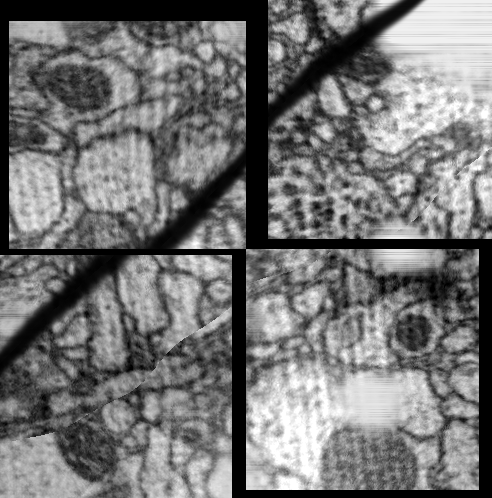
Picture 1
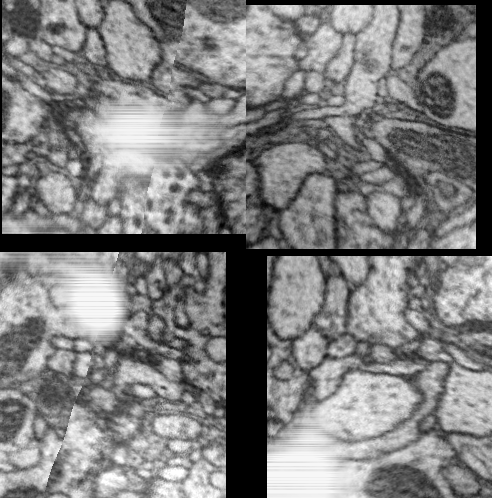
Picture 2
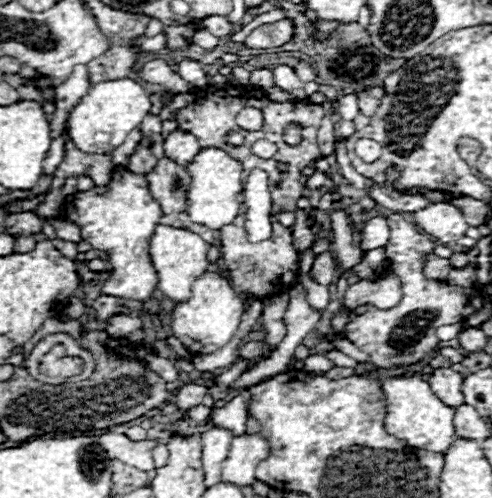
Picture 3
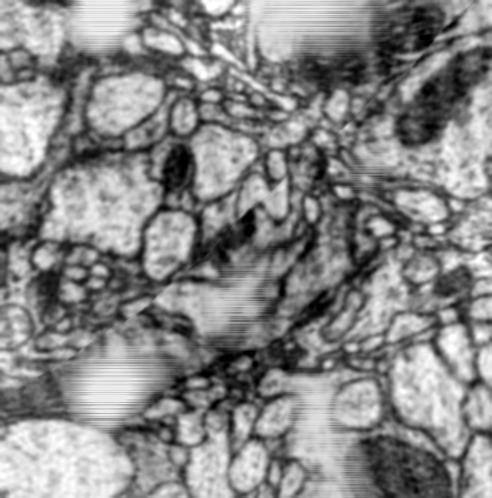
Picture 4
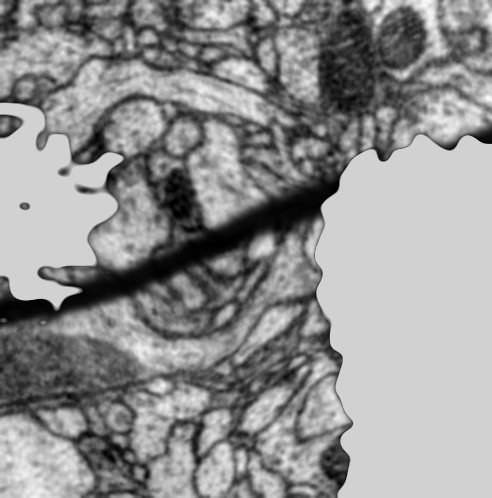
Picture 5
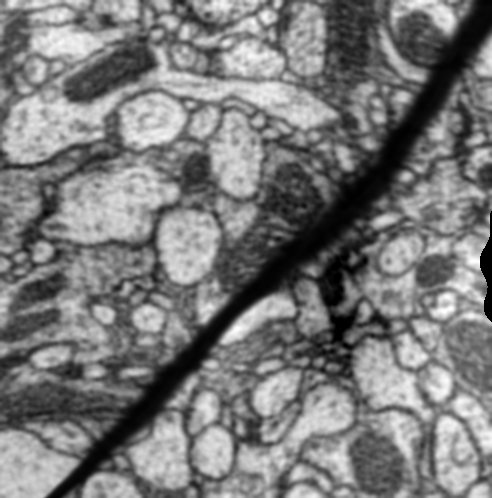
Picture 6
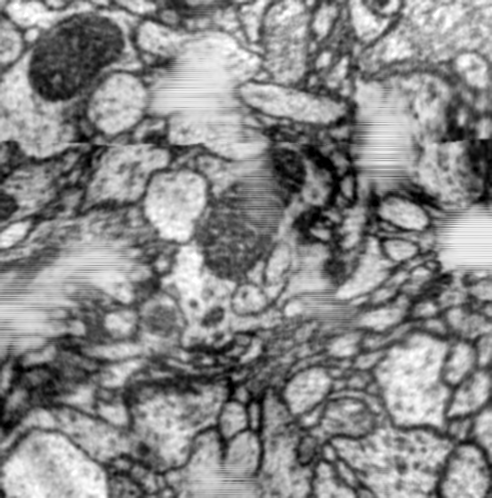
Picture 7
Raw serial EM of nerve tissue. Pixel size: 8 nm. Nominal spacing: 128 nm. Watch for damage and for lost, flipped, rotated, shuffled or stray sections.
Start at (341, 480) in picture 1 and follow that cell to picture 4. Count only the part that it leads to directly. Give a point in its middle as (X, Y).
(398, 485)

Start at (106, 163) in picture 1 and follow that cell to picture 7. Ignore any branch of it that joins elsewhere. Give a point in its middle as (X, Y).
(119, 105)

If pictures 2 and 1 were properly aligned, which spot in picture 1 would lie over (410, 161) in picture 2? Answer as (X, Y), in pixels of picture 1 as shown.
(64, 367)

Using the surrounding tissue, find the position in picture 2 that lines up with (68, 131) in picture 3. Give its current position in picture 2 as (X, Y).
(411, 403)

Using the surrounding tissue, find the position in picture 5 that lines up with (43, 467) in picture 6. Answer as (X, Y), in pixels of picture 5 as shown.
(37, 456)

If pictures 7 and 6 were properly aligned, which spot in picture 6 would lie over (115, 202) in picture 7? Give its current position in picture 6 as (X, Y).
(120, 220)

